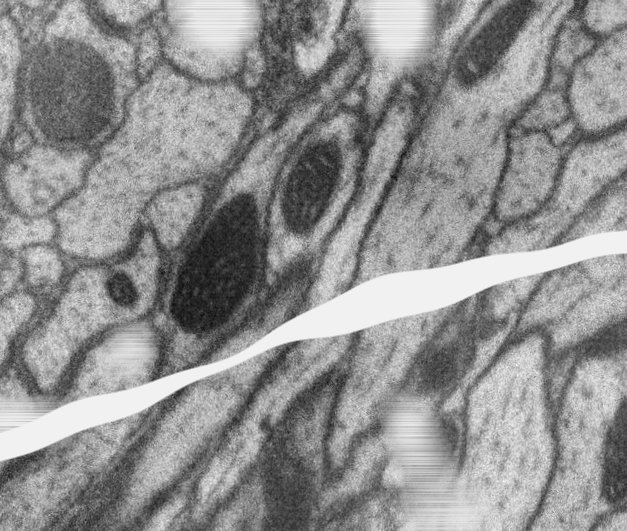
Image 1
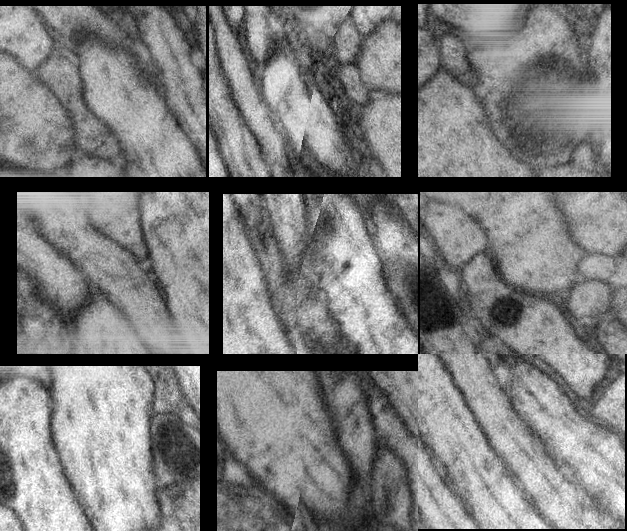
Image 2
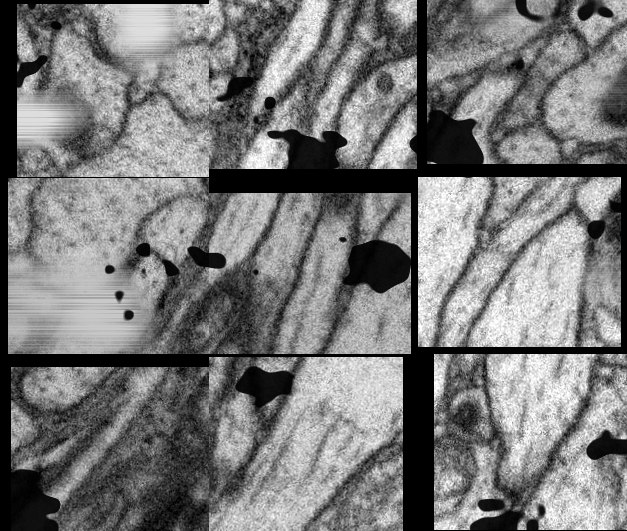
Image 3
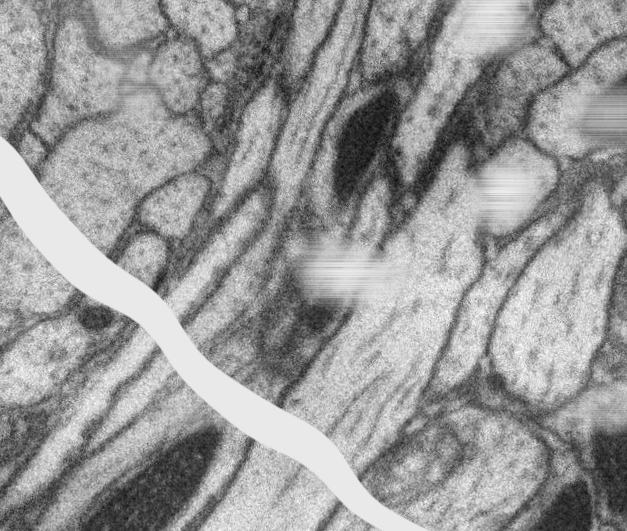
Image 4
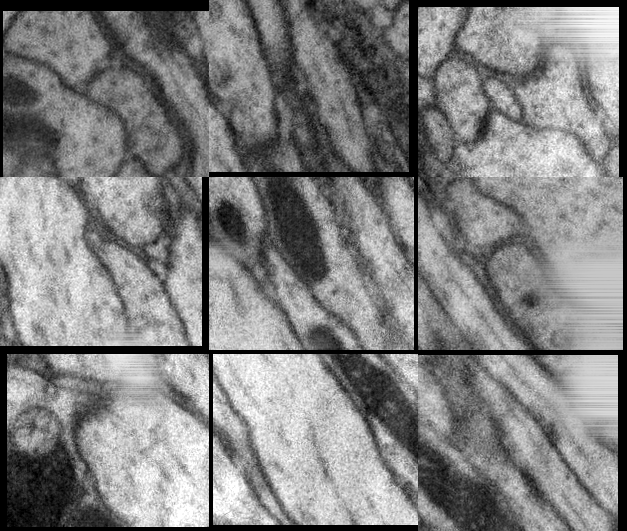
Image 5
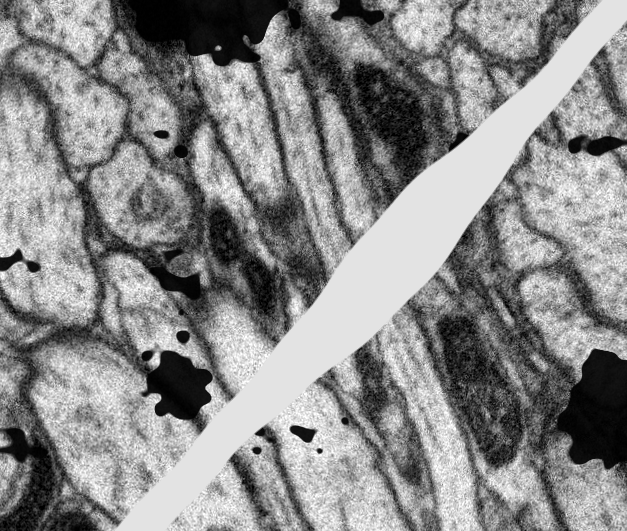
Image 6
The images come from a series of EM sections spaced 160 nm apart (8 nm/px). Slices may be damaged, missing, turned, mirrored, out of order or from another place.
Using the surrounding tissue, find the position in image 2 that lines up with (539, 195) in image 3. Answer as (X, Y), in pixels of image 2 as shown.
(104, 234)

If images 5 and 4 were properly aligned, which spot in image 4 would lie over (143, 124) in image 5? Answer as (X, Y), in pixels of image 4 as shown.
(490, 105)

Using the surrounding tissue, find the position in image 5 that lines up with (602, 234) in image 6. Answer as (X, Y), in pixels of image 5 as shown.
(581, 209)

